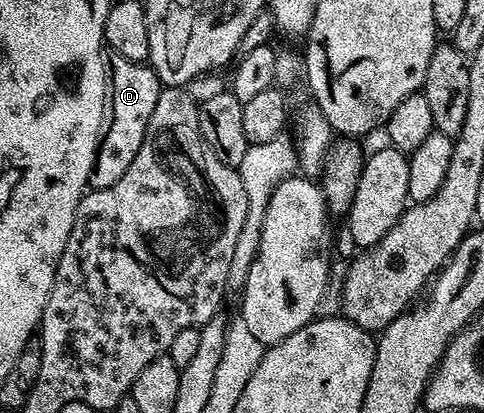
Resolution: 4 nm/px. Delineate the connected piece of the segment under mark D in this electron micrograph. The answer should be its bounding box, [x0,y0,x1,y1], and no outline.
[88,50,162,188]

